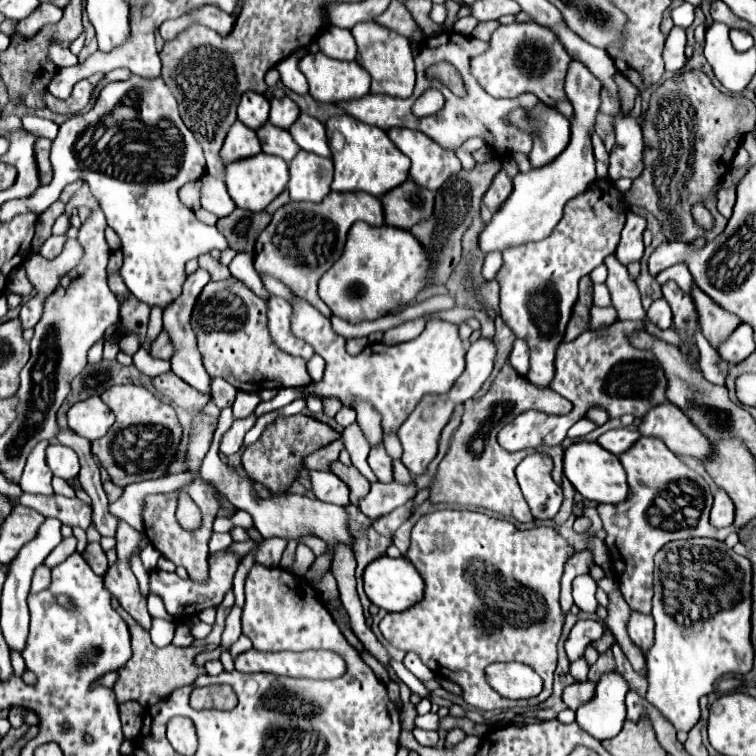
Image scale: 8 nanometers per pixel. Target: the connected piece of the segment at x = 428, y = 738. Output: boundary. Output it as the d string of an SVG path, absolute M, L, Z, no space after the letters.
M414 729L414 737L418 739L420 745L436 745L438 741L438 733L436 731L422 731L422 729Z

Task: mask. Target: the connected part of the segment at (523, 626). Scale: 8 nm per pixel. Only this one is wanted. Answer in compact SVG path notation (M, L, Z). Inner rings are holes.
M444 509L434 511L418 519L412 527L412 543L404 557L424 575L424 599L400 613L388 613L380 621L380 631L384 639L396 649L410 653L414 651L426 667L434 671L436 677L450 677L462 687L462 697L466 703L490 711L490 709L510 709L510 707L530 707L540 705L552 693L552 673L556 669L556 645L562 633L564 615L560 611L560 577L564 573L566 561L574 555L574 547L556 533L552 527L534 527L528 531L516 529L510 521L488 517L480 511L466 509ZM506 589L518 591L522 599L522 611L514 609L500 593ZM492 661L520 661L530 665L542 679L544 689L538 697L524 701L508 701L500 697L484 679L484 665Z

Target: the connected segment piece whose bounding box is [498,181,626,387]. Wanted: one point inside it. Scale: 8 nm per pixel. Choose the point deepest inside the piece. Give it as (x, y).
(539, 283)

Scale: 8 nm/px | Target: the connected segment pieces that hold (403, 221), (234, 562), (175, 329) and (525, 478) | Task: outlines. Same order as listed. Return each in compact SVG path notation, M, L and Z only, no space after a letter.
M408 179L396 189L384 193L380 201L384 207L384 219L388 225L410 229L420 219L432 215L434 191L428 191L412 183L412 179Z
M220 551L220 553L210 555L208 563L210 563L210 577L208 577L208 581L204 581L200 585L192 579L184 581L176 573L166 573L166 571L160 571L160 569L150 571L150 593L158 595L164 601L168 613L176 619L180 619L184 615L196 615L206 607L218 607L224 599L224 593L232 587L232 577L236 573L240 557L226 553L226 551Z
M198 269L196 273L188 275L188 279L186 279L186 283L184 283L182 295L180 295L174 303L170 303L168 309L164 311L164 331L168 331L170 341L172 341L174 349L176 349L174 355L170 357L172 371L174 371L180 379L184 379L188 385L192 385L194 389L198 389L198 391L204 393L204 395L210 395L210 377L208 377L208 373L206 373L206 369L204 369L204 365L202 365L202 357L200 357L200 353L198 353L198 349L196 349L196 335L194 335L192 327L190 327L190 315L192 315L192 309L194 309L194 305L196 305L196 299L198 299L198 295L200 295L200 291L204 289L204 285L206 285L208 281L210 281L210 275L208 275L204 269Z
M546 453L528 455L518 467L516 477L534 519L552 519L562 503L562 489L552 481L552 459Z

